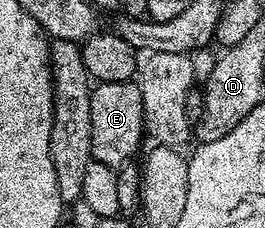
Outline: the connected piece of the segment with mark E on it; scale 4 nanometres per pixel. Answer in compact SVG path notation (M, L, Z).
M135 81L96 82L91 87L90 102L90 144L95 161L113 168L131 163L136 157L140 141L145 141L144 109L142 92Z

